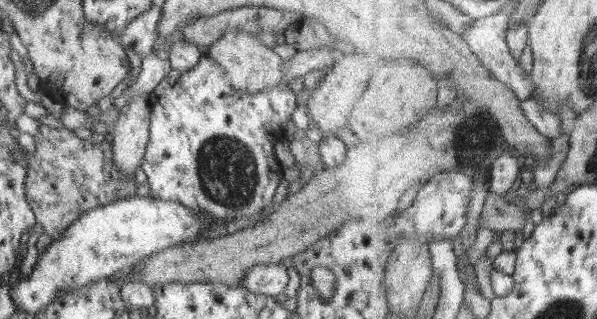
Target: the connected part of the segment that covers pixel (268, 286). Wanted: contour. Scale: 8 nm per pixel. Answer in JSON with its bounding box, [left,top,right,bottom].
[240,264,288,297]

